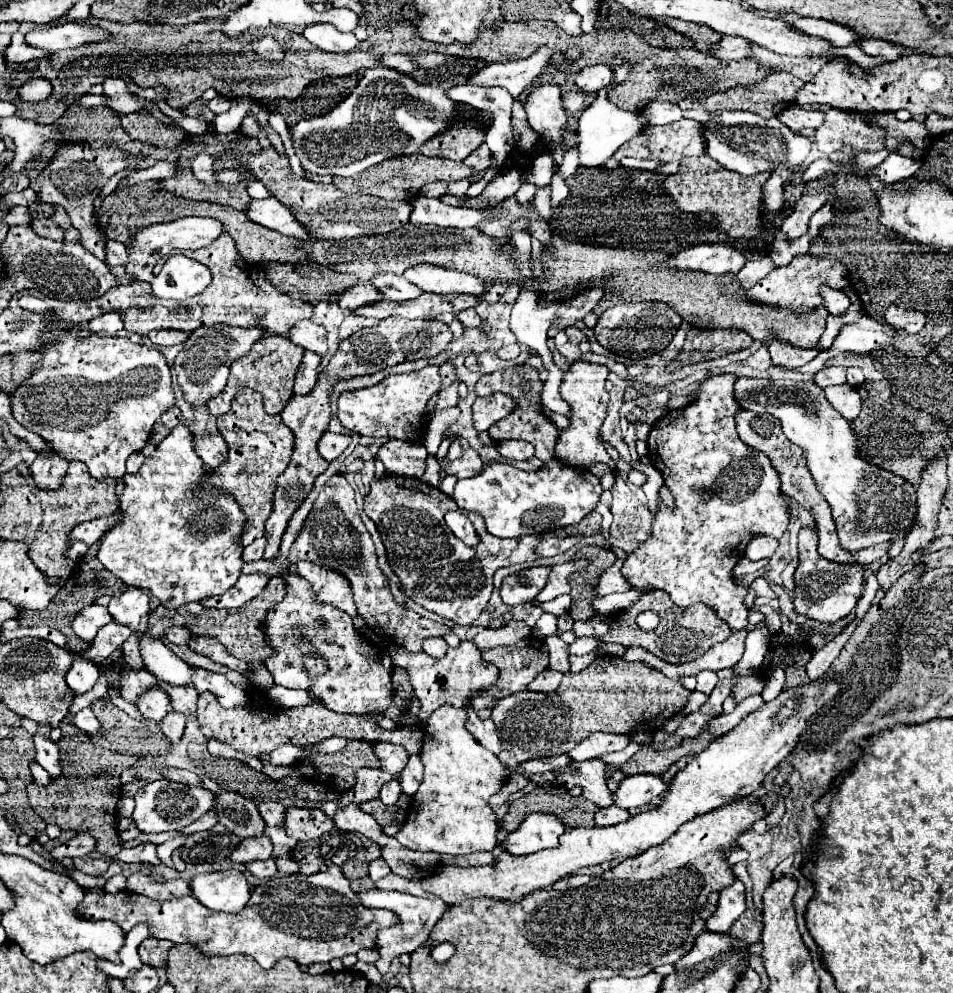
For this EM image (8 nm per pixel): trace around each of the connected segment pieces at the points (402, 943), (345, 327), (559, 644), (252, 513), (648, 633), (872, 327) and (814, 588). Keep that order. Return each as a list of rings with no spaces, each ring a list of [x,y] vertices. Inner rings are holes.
[[[368,890],[360,894],[360,902],[368,908],[388,908],[392,912],[396,912],[402,920],[402,924],[380,930],[376,946],[380,950],[380,959],[375,963],[377,969],[382,975],[385,975],[390,967],[392,958],[400,956],[400,954],[412,954],[416,948],[420,948],[426,940],[430,930],[434,928],[434,924],[442,918],[442,914],[448,910],[448,904],[444,904],[440,898],[436,900],[428,900],[428,898],[418,898],[418,896],[410,896],[410,894],[402,894],[402,892],[386,892],[386,890]]]
[[[348,312],[344,322],[342,322],[342,326],[340,326],[340,340],[352,336],[354,332],[362,330],[364,326],[374,326],[374,324],[376,324],[374,318],[364,318],[364,316],[358,316],[354,312]]]
[[[554,634],[544,638],[546,646],[548,646],[548,654],[550,654],[550,668],[558,670],[558,672],[568,672],[570,664],[568,664],[568,646]]]
[[[250,388],[238,390],[232,400],[232,408],[228,414],[216,418],[218,432],[224,436],[230,454],[228,460],[218,466],[218,470],[210,472],[206,482],[214,486],[216,492],[230,492],[246,514],[246,528],[242,532],[242,544],[248,546],[254,538],[264,536],[264,522],[272,512],[274,502],[274,486],[278,476],[286,470],[290,462],[290,454],[294,450],[294,434],[280,416],[266,414],[261,400],[261,394]]]
[[[652,590],[652,592],[644,594],[632,608],[618,614],[618,620],[612,624],[612,630],[602,640],[618,642],[618,644],[624,644],[626,648],[642,646],[648,652],[656,654],[658,658],[662,658],[670,664],[684,664],[684,662],[692,662],[694,658],[700,658],[710,646],[724,642],[730,634],[732,634],[730,626],[726,626],[726,622],[722,622],[718,618],[718,614],[714,614],[714,610],[710,610],[710,606],[694,604],[688,608],[678,608],[670,602],[666,592]],[[646,610],[652,610],[660,616],[660,624],[654,630],[642,630],[636,626],[636,622],[626,622],[626,618],[634,620],[638,616],[638,612],[646,612]]]
[[[864,316],[856,324],[844,326],[836,336],[832,348],[820,352],[808,364],[796,368],[796,372],[816,374],[823,369],[825,362],[840,354],[840,352],[870,352],[892,346],[896,330],[888,324],[880,324],[872,316]]]
[[[802,528],[800,536],[798,536],[800,566],[796,568],[796,574],[794,574],[794,582],[796,582],[794,610],[798,614],[806,614],[814,620],[830,624],[830,622],[836,622],[836,620],[848,616],[854,610],[858,598],[862,596],[864,572],[868,570],[868,566],[852,562],[852,564],[846,564],[844,570],[836,570],[834,562],[830,562],[818,554],[816,544],[818,544],[816,532],[810,528]]]

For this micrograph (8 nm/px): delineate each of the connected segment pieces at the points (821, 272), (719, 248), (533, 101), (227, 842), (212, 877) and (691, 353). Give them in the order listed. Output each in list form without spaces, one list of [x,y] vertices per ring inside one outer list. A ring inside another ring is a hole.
[[[798,254],[788,266],[772,270],[766,278],[762,278],[756,286],[752,286],[746,294],[750,300],[764,302],[764,304],[776,304],[776,306],[786,306],[792,312],[800,314],[812,308],[818,308],[822,298],[818,296],[818,286],[828,284],[832,288],[846,288],[848,286],[848,270],[846,264],[828,258],[828,256],[814,256],[814,254]]]
[[[720,242],[720,244],[698,244],[694,248],[678,252],[674,254],[672,262],[674,266],[680,268],[686,266],[710,274],[726,274],[726,272],[736,274],[746,264],[746,256],[732,244]]]
[[[542,84],[530,92],[526,98],[526,114],[530,126],[542,134],[548,136],[548,146],[556,161],[556,166],[562,162],[566,148],[560,146],[562,130],[566,126],[566,114],[562,108],[562,94],[556,84]]]
[[[216,824],[208,832],[198,832],[188,836],[184,848],[186,848],[186,854],[192,858],[192,864],[222,862],[236,850],[238,842],[242,842],[240,836],[230,832],[226,826]]]
[[[238,870],[198,874],[190,888],[196,900],[218,912],[240,912],[250,898],[250,886]]]
[[[710,328],[708,336],[704,332],[690,334],[686,338],[686,344],[682,346],[682,352],[678,360],[682,364],[686,362],[700,362],[700,360],[710,360],[710,358],[720,358],[726,356],[728,352],[744,350],[752,346],[752,338],[744,330],[718,330]]]

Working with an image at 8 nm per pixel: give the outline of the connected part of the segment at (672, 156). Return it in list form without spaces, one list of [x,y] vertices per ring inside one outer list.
[[[678,120],[666,126],[648,126],[650,128],[650,136],[636,136],[630,142],[626,142],[624,146],[620,146],[620,150],[614,154],[616,160],[624,158],[624,156],[632,156],[632,158],[640,158],[640,160],[662,160],[662,162],[674,162],[674,160],[682,160],[686,156],[702,156],[706,154],[706,140],[702,138],[704,134],[704,124],[696,122],[696,120]]]

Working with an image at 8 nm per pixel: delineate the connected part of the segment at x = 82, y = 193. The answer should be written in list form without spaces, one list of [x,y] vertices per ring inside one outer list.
[[[62,142],[62,146],[58,146],[58,154],[54,154],[54,158],[46,164],[46,168],[40,170],[36,184],[40,186],[38,198],[42,202],[48,204],[60,204],[66,208],[72,226],[76,230],[80,230],[82,240],[80,244],[92,252],[94,256],[98,256],[100,260],[104,260],[106,256],[106,236],[100,232],[98,226],[92,224],[92,216],[94,216],[94,202],[100,198],[102,188],[106,186],[106,182],[116,174],[126,170],[128,166],[140,164],[146,158],[146,154],[130,154],[120,150],[116,144],[106,146],[106,148],[98,148],[94,150],[92,146],[82,146],[82,142]]]

